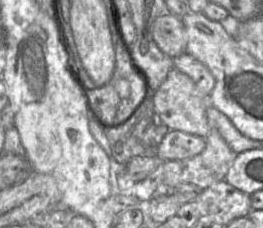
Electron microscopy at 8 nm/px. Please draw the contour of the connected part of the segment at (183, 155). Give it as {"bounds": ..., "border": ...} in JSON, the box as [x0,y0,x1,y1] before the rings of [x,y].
{"bounds":[157,130,206,161],"border":[[[169,130],[161,141],[157,157],[162,161],[187,159],[201,153],[206,139],[180,130]]]}

